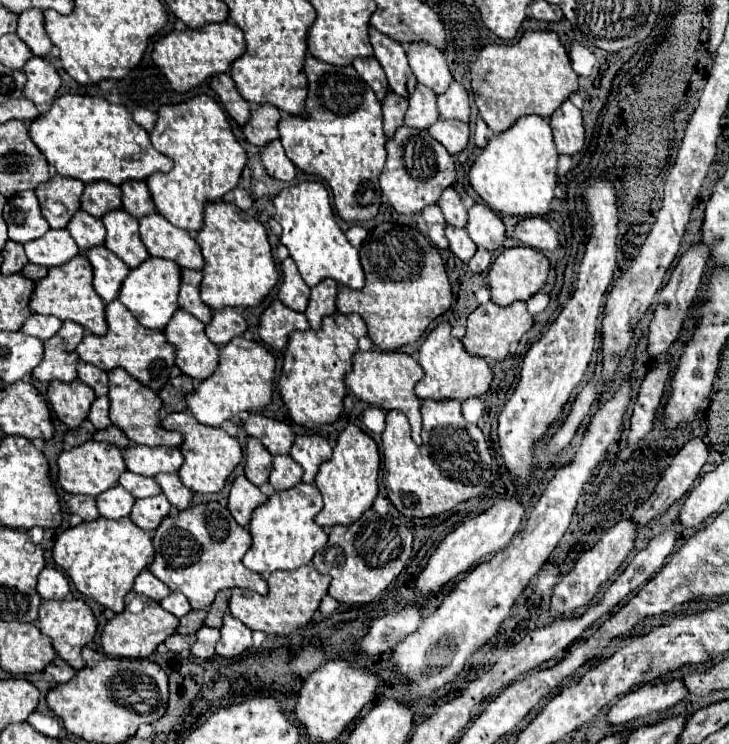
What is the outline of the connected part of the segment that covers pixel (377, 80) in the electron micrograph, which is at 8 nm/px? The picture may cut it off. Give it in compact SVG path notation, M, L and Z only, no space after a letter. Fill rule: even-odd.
M357 57L353 59L353 67L361 75L361 79L369 83L369 87L375 91L379 101L383 101L385 91L387 91L387 79L379 61L375 57Z

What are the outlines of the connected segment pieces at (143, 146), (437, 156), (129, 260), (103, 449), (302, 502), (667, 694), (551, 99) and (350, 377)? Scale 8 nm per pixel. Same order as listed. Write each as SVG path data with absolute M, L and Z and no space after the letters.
M71 93L57 97L45 113L31 121L29 137L59 175L83 183L105 179L113 185L121 185L123 181L141 181L155 171L169 171L173 167L169 157L151 145L149 133L133 121L131 113L123 105L113 105L103 97Z
M401 125L395 131L395 135L387 139L385 149L387 149L387 161L379 175L379 185L381 185L383 195L399 213L407 213L407 215L421 213L425 205L437 203L439 193L445 187L453 185L455 181L453 157L427 131Z
M113 209L101 217L107 235L105 247L113 251L127 267L137 267L147 259L147 249L139 237L139 223L125 209Z
M87 441L83 445L73 447L71 451L61 451L57 459L57 485L67 493L81 493L97 497L99 493L107 491L109 487L117 485L119 475L125 471L121 449L107 443Z
M297 483L291 489L275 491L251 515L249 533L253 537L253 543L243 557L243 565L267 577L277 569L297 569L301 565L311 563L313 555L327 543L327 533L313 521L321 507L321 493L315 485Z
M673 679L669 683L655 683L655 685L641 685L639 689L619 697L611 703L607 719L613 725L629 723L637 717L659 713L667 707L673 707L687 695L687 687L683 679Z
M527 29L515 43L491 43L481 49L477 61L471 65L471 87L475 93L479 115L493 133L501 133L523 115L533 113L539 117L551 117L551 113L569 97L569 93L577 91L577 73L571 69L569 55L559 43L557 33Z
M357 351L353 355L353 369L345 375L345 385L355 393L357 399L381 407L385 411L397 409L407 415L413 427L415 443L421 441L421 413L419 397L413 393L415 383L423 377L421 365L407 353L401 351Z

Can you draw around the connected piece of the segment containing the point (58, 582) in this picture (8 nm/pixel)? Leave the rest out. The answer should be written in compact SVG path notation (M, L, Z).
M45 567L37 579L37 593L41 599L65 599L69 595L69 581L59 569Z

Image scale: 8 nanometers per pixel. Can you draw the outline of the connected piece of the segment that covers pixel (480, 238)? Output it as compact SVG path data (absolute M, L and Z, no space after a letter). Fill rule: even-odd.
M475 203L473 207L469 207L467 215L469 219L467 219L465 229L477 247L493 251L503 245L505 225L495 211L491 211L487 205Z

